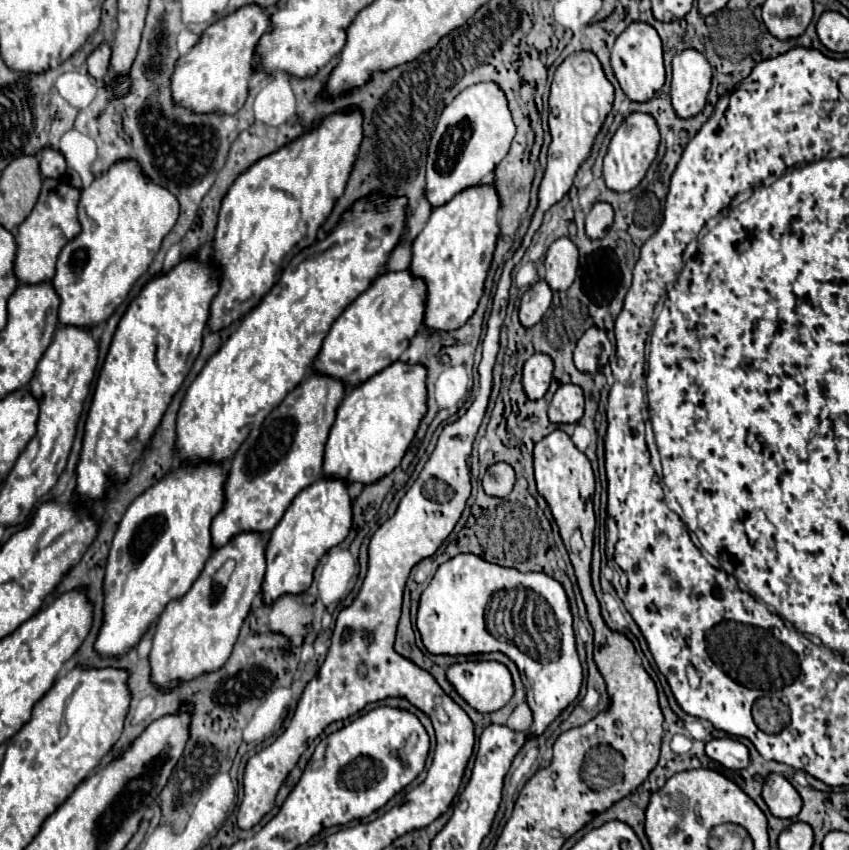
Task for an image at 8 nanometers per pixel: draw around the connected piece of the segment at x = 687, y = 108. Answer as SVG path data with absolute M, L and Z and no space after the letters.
M683 50L673 56L671 102L679 118L687 120L697 116L711 88L711 66L697 50Z

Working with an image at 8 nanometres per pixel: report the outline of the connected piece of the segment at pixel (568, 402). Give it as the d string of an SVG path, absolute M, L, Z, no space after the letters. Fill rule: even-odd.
M563 384L549 404L553 424L577 424L583 418L583 390L575 384Z

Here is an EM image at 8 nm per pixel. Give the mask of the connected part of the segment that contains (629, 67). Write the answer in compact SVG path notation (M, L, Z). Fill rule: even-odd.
M633 22L627 26L619 38L615 40L611 52L611 66L617 82L631 102L649 102L657 90L665 84L665 68L663 68L663 50L659 34L645 22Z

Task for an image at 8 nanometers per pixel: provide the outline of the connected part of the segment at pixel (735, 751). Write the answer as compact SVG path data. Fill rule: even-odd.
M715 738L705 744L705 752L711 760L729 770L743 770L749 766L749 750L745 744L731 738Z

